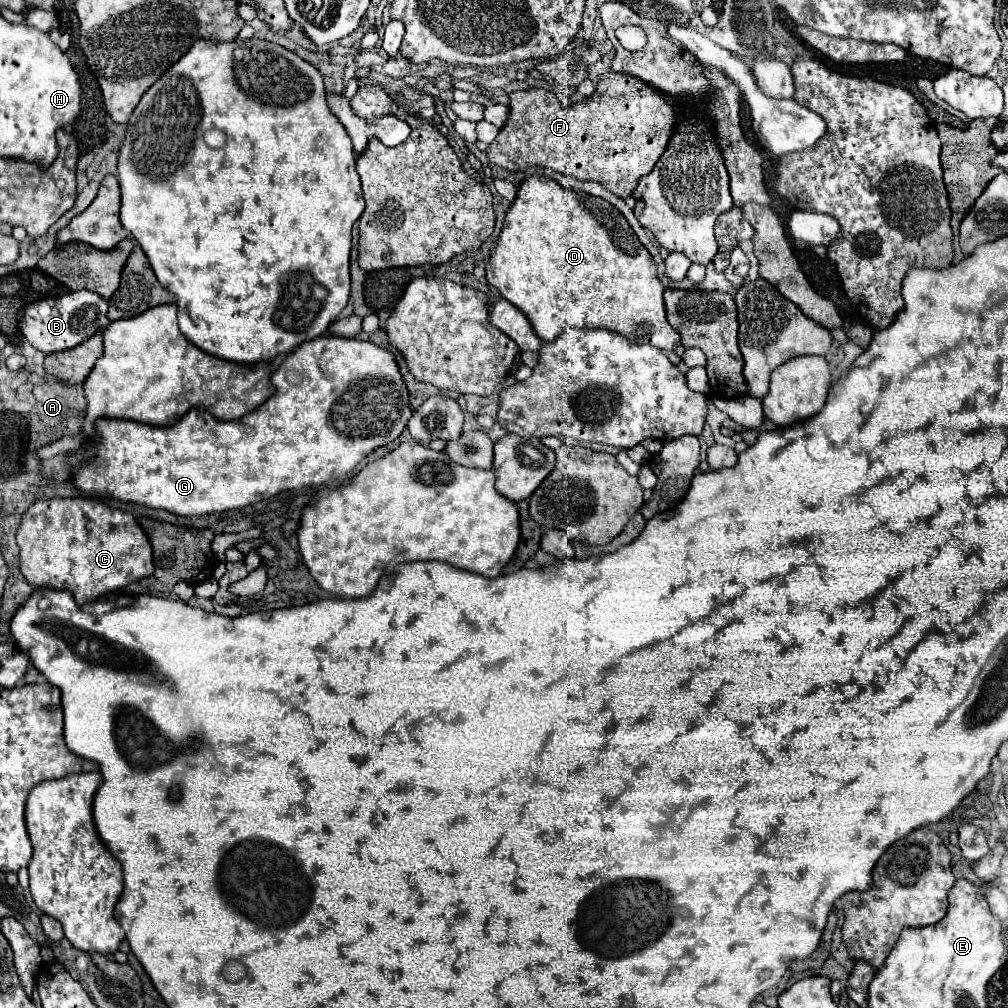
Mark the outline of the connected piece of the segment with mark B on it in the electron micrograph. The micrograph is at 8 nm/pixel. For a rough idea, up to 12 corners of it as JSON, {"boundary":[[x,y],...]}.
{"boundary":[[96,292],[30,304],[20,332],[44,354],[62,352],[110,324]]}

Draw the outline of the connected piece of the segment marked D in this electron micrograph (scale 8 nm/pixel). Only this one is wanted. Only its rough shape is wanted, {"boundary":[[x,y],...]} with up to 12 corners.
{"boundary":[[526,178],[486,280],[542,342],[676,350],[618,208]]}

